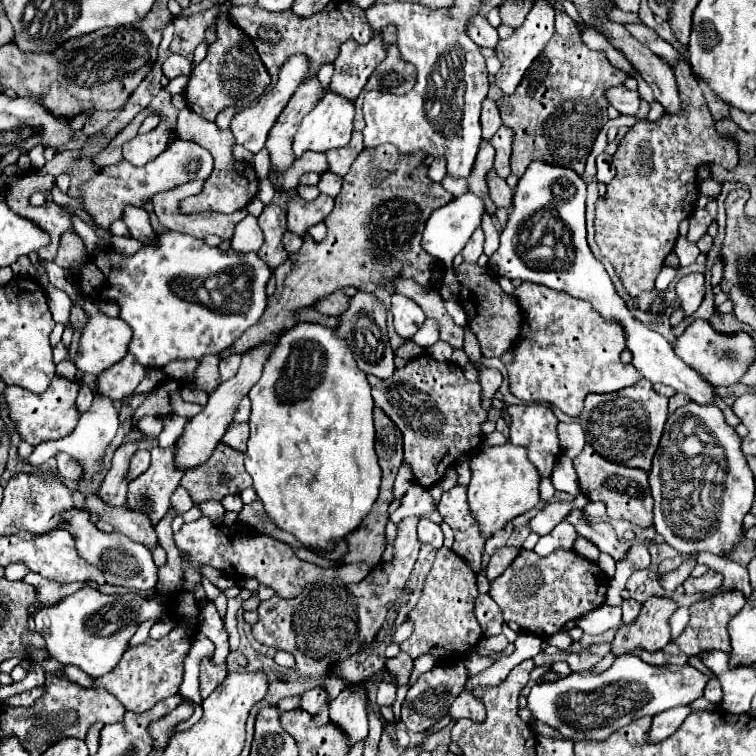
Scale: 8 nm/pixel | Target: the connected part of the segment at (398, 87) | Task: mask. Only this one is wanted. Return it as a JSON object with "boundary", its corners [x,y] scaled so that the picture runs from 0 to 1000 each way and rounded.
{"boundary":[[[521,57],[513,62],[511,78],[489,99],[479,123],[489,118],[500,118],[500,120],[516,120],[516,123],[534,126],[545,118],[548,110],[550,110],[550,91],[545,83],[537,83],[529,78],[526,60]]]}

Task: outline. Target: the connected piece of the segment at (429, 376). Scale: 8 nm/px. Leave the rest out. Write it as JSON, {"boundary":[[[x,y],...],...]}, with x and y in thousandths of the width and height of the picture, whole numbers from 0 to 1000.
{"boundary":[[[556,470],[545,475],[537,485],[524,488],[524,493],[513,504],[503,504],[500,499],[487,496],[487,507],[492,512],[495,536],[503,538],[521,562],[532,570],[534,578],[534,612],[542,618],[548,636],[558,644],[569,644],[585,634],[593,618],[606,612],[611,604],[622,602],[638,586],[635,562],[646,554],[646,546],[635,538],[635,509],[624,507],[614,499],[614,491],[598,480],[582,480],[574,472]]]}

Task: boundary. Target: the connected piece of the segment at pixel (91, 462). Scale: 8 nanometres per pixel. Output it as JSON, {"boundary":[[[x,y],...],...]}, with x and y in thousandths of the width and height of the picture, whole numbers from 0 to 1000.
{"boundary":[[[127,515],[127,517],[124,517],[124,530],[122,530],[119,544],[106,552],[106,557],[103,557],[103,562],[101,562],[101,567],[98,567],[95,575],[49,589],[44,599],[30,608],[42,616],[52,618],[65,608],[65,595],[86,595],[85,599],[95,602],[110,620],[110,628],[103,639],[116,642],[124,626],[135,623],[132,604],[138,602],[142,590],[148,581],[151,581],[153,570],[156,570],[156,541],[151,538],[151,530],[148,530],[146,525],[135,522],[135,520]]]}

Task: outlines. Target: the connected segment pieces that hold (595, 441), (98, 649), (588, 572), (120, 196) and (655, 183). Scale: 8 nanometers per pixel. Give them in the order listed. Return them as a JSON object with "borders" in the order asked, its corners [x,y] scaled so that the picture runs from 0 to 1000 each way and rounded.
{"borders":[[[[847,501],[841,509],[820,515],[815,520],[778,522],[772,528],[772,544],[759,557],[770,562],[775,573],[775,586],[780,586],[799,607],[815,610],[817,615],[860,623],[862,604],[876,578],[881,554],[884,525],[870,522],[857,501]]],[[[111,776],[77,800],[50,808],[45,821],[48,835],[61,848],[61,861],[74,874],[82,880],[101,880],[122,896],[135,896],[153,882],[185,824],[193,819],[212,819],[222,806],[225,790],[209,784],[198,792],[188,792],[177,784],[138,787],[127,776]]],[[[690,726],[677,747],[648,771],[648,790],[659,798],[667,821],[683,821],[690,835],[717,845],[738,837],[746,824],[799,800],[802,782],[804,763],[794,750],[775,737],[767,737],[762,729],[746,726],[738,726],[725,737]]],[[[233,184],[217,202],[212,202],[212,208],[206,208],[190,221],[175,221],[169,213],[159,213],[153,218],[138,221],[124,237],[114,239],[103,250],[103,261],[108,266],[108,276],[122,287],[122,295],[143,306],[146,298],[161,287],[167,271],[190,274],[190,269],[198,266],[206,255],[230,250],[257,237],[270,239],[280,229],[280,224],[283,224],[283,210],[278,200],[272,200],[270,194],[254,187]]],[[[899,70],[897,83],[889,89],[894,99],[894,115],[899,123],[899,149],[878,149],[870,160],[860,163],[857,157],[849,157],[847,163],[836,165],[833,173],[825,179],[825,184],[817,189],[815,202],[810,205],[810,213],[815,218],[812,237],[802,245],[802,258],[791,261],[788,266],[788,321],[796,332],[796,337],[810,348],[815,356],[828,388],[833,393],[841,393],[849,385],[865,382],[865,372],[878,351],[878,343],[889,335],[894,313],[897,313],[897,298],[910,290],[923,266],[923,237],[921,224],[931,216],[950,216],[960,224],[971,224],[976,218],[976,197],[974,189],[966,184],[955,184],[947,176],[942,152],[937,147],[934,131],[929,126],[926,110],[915,102],[910,75]]]]}

